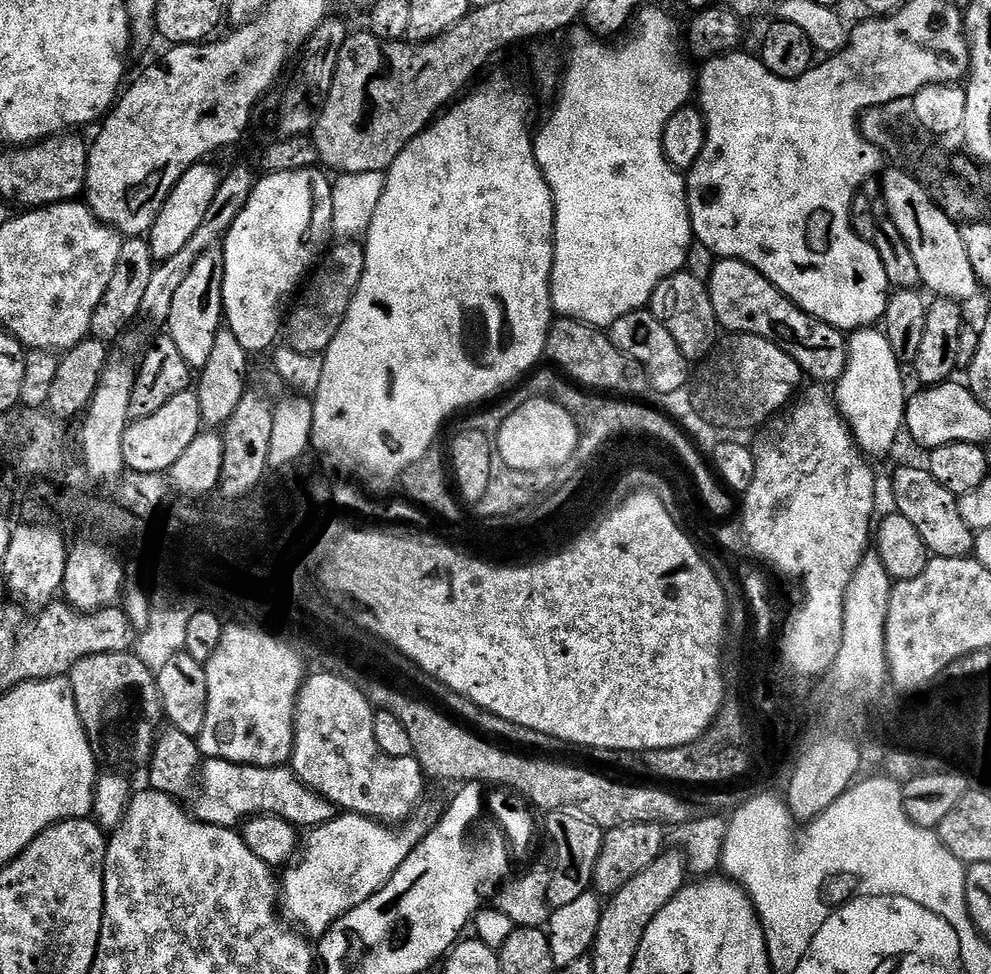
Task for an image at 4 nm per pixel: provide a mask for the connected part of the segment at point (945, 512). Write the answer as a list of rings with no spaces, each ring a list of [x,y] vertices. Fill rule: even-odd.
[[[927,467],[898,469],[896,477],[892,480],[892,492],[896,495],[895,511],[899,515],[905,516],[918,530],[918,534],[922,534],[924,544],[933,557],[958,558],[959,556],[967,556],[973,551],[974,532],[962,518],[957,493],[951,492],[946,486],[942,486],[942,482],[938,482]]]

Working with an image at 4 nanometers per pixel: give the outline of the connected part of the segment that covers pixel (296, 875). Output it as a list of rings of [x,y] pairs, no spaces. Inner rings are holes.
[[[336,814],[321,828],[311,829],[307,833],[308,841],[305,844],[303,841],[298,859],[287,869],[289,872],[285,874],[284,880],[282,876],[282,883],[278,888],[278,904],[282,909],[283,919],[303,930],[309,937],[323,937],[335,920],[342,919],[350,910],[362,906],[362,902],[369,900],[375,892],[382,890],[382,886],[386,886],[386,882],[390,882],[390,878],[394,878],[398,866],[406,862],[412,849],[424,839],[426,824],[415,820],[396,827],[378,820],[370,820],[367,816]]]

